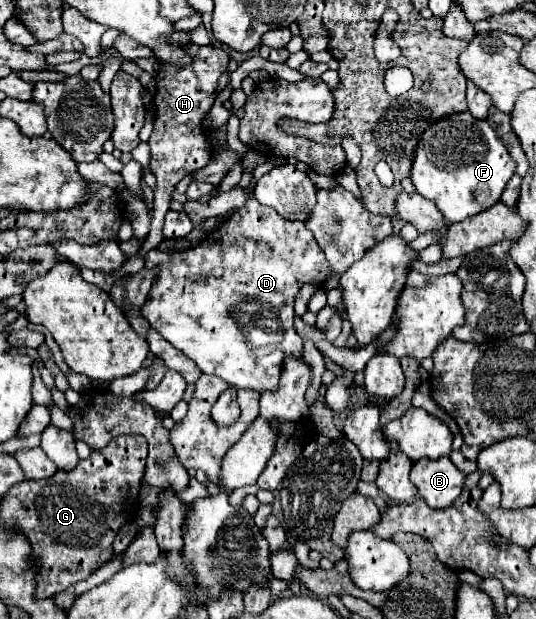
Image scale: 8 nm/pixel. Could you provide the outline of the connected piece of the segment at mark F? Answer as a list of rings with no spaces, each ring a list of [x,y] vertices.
[[[461,112],[435,122],[423,134],[413,162],[411,182],[423,198],[429,198],[443,212],[449,224],[455,224],[499,202],[513,174],[515,162],[487,120],[473,120],[469,112]]]

